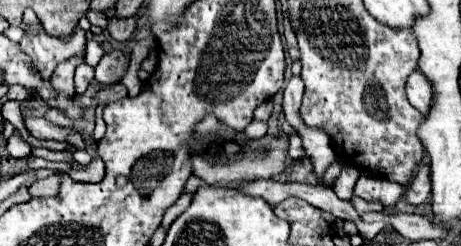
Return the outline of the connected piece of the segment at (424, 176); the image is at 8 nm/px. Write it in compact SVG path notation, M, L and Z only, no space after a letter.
M428 163L420 165L412 185L408 185L408 189L404 191L404 197L410 205L420 205L430 197L430 165Z

